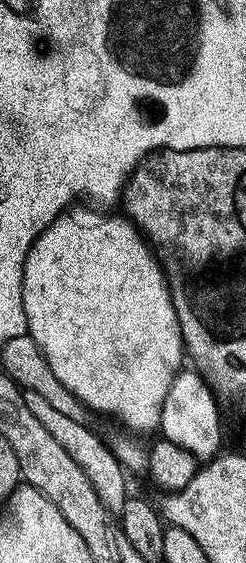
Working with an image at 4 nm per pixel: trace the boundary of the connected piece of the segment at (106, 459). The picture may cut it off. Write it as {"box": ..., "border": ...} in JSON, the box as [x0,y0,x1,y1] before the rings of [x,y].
{"box":[24,391,127,512],"border":[[[25,391],[24,396],[27,409],[31,409],[31,413],[35,413],[35,421],[39,421],[39,425],[43,425],[43,429],[47,429],[47,433],[51,433],[51,437],[55,437],[55,441],[59,441],[59,445],[63,445],[63,449],[67,449],[67,453],[71,453],[75,465],[79,465],[79,469],[83,469],[83,473],[87,473],[95,493],[99,493],[99,501],[103,501],[103,505],[108,511],[121,512],[127,498],[127,491],[125,491],[127,475],[119,460],[110,451],[106,440],[92,435],[86,424],[79,424],[71,417],[58,413],[50,403],[43,401],[43,397],[39,397],[39,393]]]}

